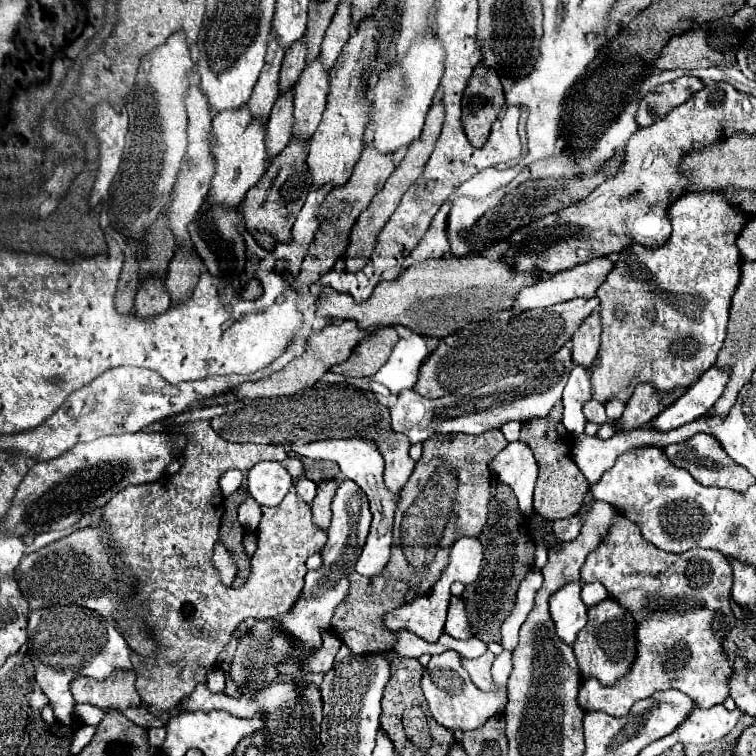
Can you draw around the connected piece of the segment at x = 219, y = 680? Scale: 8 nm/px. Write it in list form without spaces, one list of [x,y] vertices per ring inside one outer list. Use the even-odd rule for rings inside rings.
[[[211,669],[209,671],[209,675],[207,675],[207,687],[211,689],[211,691],[219,691],[219,693],[223,693],[223,687],[225,687],[225,675],[223,675],[223,671],[219,671],[219,669]]]

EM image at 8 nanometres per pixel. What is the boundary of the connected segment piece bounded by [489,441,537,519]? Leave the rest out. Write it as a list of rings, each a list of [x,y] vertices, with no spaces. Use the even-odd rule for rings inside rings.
[[[513,441],[489,463],[491,475],[509,485],[519,501],[519,511],[529,519],[533,515],[533,487],[537,481],[535,457],[527,445]]]

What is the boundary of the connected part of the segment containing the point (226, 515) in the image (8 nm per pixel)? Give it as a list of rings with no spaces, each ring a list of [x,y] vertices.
[[[239,488],[234,494],[224,501],[223,519],[221,519],[221,531],[219,531],[219,539],[231,549],[231,553],[235,555],[237,551],[243,551],[241,539],[245,535],[245,529],[241,527],[241,523],[237,521],[237,508],[244,501],[246,490]]]

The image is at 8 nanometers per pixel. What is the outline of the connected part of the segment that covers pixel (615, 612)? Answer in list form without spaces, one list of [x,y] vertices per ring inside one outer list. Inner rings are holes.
[[[611,597],[603,599],[601,603],[589,607],[589,621],[579,631],[579,637],[573,645],[579,671],[585,677],[595,677],[603,685],[613,685],[621,673],[627,673],[631,661],[635,659],[635,621],[631,613],[625,613],[621,605],[617,605]]]

